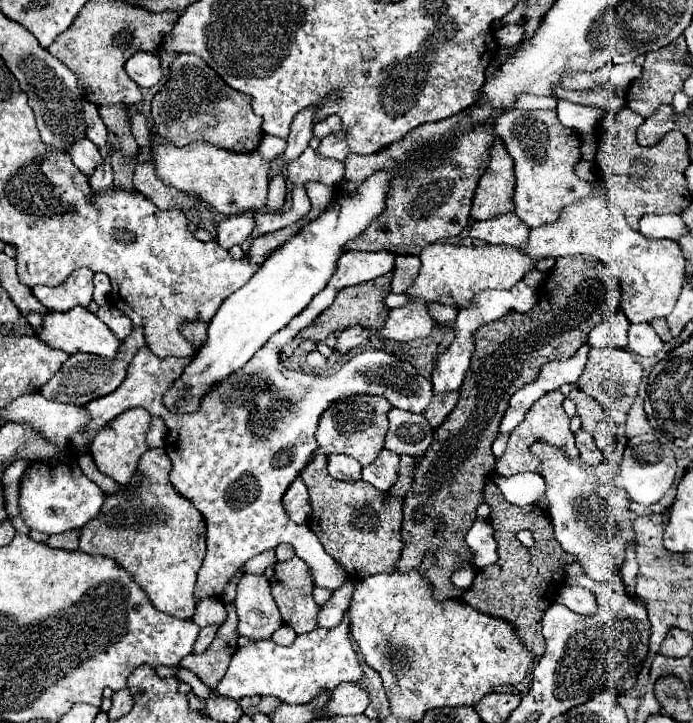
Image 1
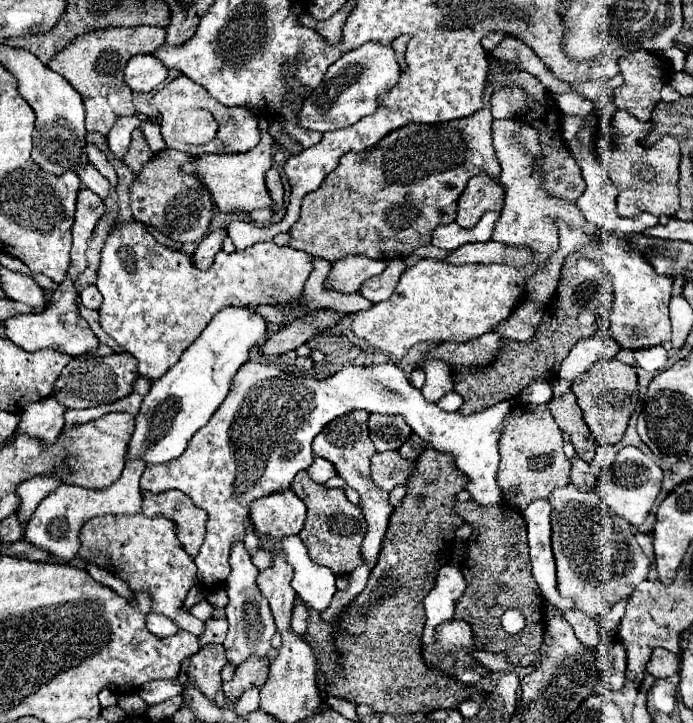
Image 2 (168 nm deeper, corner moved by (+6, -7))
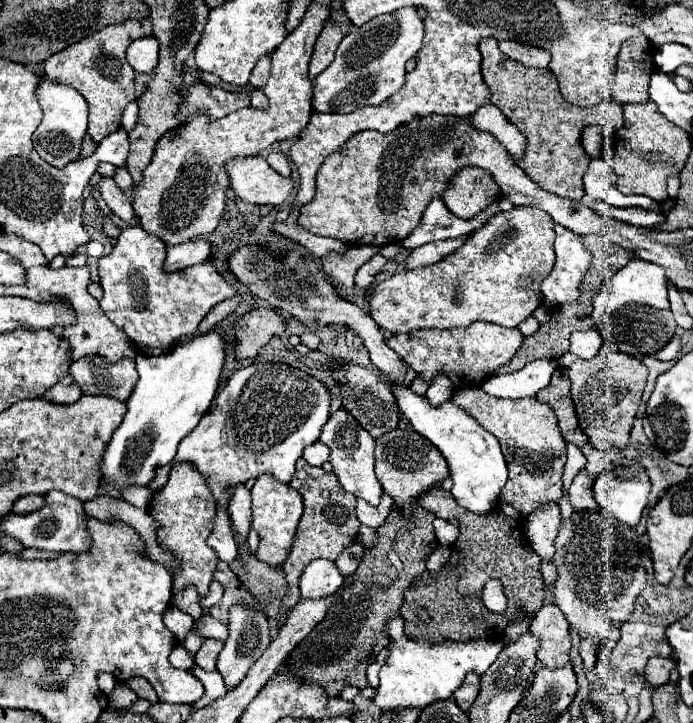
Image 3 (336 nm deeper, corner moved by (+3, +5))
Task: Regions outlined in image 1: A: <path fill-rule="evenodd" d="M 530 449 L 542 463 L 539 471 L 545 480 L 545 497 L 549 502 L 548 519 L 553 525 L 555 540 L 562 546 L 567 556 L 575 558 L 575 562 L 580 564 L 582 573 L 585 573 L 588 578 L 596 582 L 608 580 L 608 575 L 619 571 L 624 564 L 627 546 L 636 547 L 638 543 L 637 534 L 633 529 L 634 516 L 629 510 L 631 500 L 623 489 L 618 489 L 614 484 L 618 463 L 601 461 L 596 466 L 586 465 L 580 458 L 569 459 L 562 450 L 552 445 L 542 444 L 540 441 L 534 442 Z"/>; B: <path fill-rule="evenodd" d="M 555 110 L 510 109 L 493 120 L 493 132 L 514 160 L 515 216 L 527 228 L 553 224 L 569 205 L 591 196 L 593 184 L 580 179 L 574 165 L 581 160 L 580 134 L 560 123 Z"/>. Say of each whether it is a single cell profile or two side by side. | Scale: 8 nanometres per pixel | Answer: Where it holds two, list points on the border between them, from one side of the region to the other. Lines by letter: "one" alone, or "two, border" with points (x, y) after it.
A: one
B: one

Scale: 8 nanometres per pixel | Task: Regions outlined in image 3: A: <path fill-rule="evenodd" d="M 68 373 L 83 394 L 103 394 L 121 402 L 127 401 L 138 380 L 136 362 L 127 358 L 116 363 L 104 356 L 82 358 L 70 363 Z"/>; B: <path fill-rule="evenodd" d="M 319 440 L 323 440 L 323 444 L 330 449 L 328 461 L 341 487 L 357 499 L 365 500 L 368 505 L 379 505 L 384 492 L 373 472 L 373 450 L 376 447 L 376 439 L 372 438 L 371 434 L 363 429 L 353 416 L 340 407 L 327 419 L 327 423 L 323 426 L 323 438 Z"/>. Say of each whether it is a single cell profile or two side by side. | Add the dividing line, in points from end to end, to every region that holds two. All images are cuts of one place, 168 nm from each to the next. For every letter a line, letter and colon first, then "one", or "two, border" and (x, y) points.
A: one
B: one

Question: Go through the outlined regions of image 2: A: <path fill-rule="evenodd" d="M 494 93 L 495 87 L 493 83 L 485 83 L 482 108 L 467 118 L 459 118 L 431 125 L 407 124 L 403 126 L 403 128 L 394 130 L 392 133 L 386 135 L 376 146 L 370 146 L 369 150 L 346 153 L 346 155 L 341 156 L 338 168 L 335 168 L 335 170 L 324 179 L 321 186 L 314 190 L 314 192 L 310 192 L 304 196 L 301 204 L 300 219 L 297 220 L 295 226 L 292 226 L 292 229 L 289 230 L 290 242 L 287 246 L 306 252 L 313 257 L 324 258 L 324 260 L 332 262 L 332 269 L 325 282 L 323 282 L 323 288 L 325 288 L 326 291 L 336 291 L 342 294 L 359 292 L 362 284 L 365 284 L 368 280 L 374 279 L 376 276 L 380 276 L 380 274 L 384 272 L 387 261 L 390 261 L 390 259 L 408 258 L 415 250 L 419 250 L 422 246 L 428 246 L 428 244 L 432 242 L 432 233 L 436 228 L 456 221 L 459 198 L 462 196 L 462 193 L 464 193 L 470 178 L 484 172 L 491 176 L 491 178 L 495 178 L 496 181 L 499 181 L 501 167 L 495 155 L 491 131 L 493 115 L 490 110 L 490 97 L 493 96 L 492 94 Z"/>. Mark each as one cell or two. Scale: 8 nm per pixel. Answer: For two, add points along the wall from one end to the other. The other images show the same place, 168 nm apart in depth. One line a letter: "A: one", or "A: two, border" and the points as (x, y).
A: two, border (386, 261), (355, 254), (338, 258), (332, 262)

